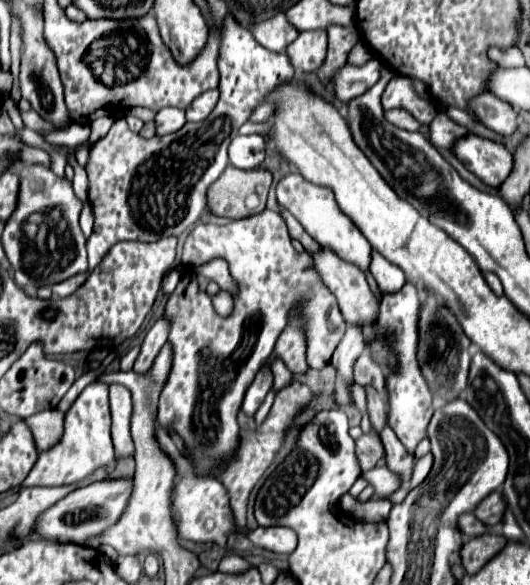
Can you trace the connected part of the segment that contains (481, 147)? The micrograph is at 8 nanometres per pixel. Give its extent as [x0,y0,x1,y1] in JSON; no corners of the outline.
[453,133,513,187]

